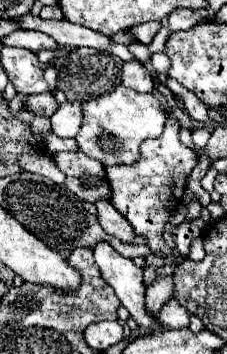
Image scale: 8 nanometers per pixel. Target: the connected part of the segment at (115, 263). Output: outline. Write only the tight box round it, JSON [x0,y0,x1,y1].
[94,243,160,329]

